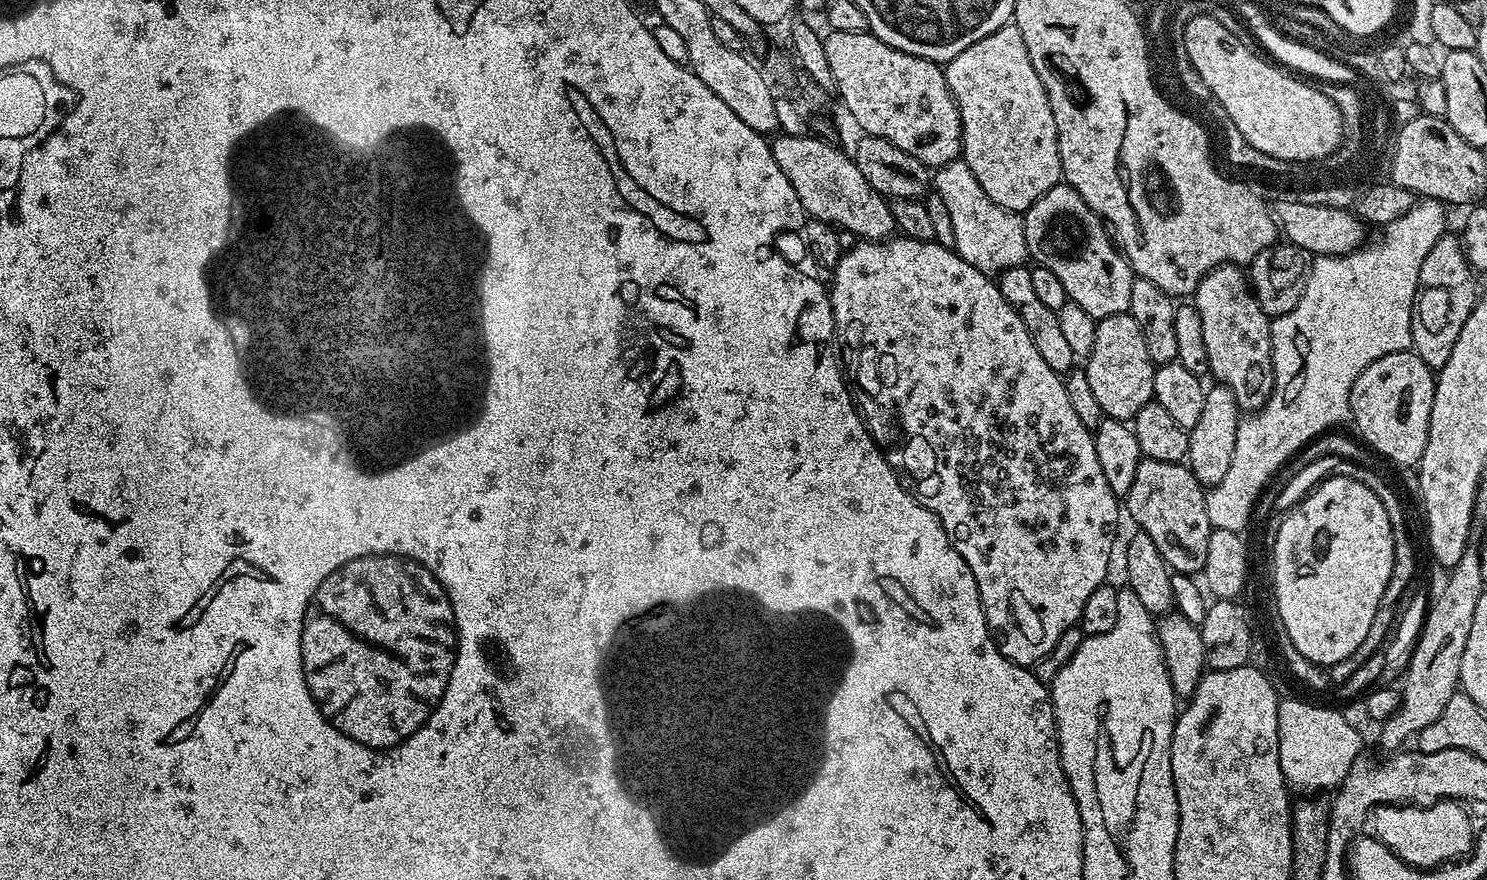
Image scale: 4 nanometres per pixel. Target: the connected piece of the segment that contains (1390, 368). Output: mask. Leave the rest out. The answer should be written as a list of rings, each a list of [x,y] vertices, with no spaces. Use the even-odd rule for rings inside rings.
[[[1415,351],[1395,352],[1378,358],[1378,362],[1370,362],[1362,374],[1354,382],[1350,390],[1350,406],[1352,407],[1351,423],[1356,423],[1360,431],[1359,439],[1373,453],[1385,456],[1392,464],[1419,465],[1422,458],[1422,450],[1426,450],[1426,438],[1430,426],[1430,410],[1434,406],[1434,390],[1436,389],[1436,376],[1433,369],[1422,362]]]

